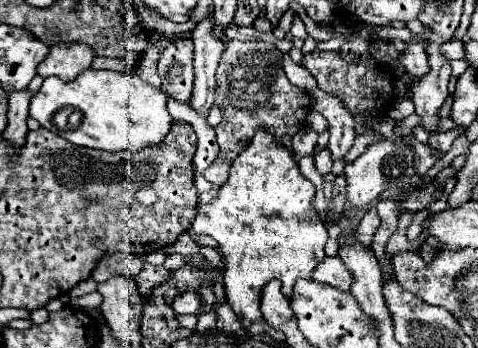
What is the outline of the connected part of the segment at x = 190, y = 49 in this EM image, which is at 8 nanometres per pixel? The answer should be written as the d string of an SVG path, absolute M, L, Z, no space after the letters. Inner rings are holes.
M176 38L160 52L158 60L158 76L162 78L162 90L176 98L178 102L188 102L194 86L194 44L190 38Z

